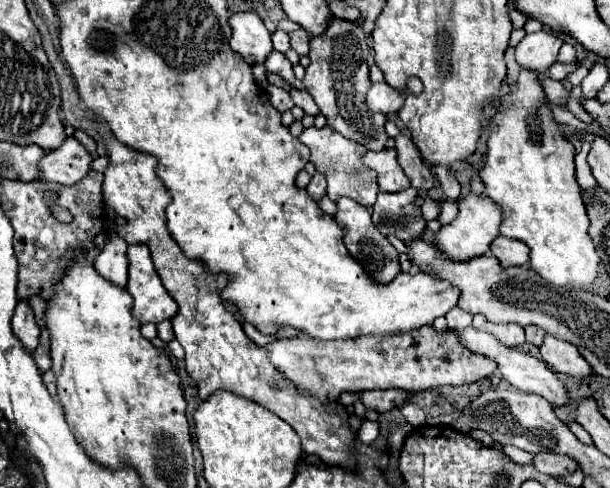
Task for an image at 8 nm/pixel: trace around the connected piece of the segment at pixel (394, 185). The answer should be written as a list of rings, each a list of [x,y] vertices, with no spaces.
[[[384,148],[380,152],[366,152],[362,156],[362,162],[376,170],[378,174],[378,184],[380,184],[380,192],[402,192],[410,186],[410,182],[406,180],[406,174],[402,172],[398,160],[396,160],[396,152],[390,148]]]

